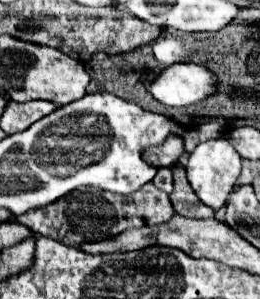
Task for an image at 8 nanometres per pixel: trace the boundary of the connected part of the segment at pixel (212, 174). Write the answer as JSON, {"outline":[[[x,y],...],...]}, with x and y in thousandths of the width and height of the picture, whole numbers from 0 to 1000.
{"outline":[[[858,462],[812,465],[762,482],[742,512],[719,532],[719,599],[758,645],[758,659],[804,686],[812,699],[842,699],[873,659],[904,639],[912,599],[927,579],[927,522],[904,505],[888,482]]]}

